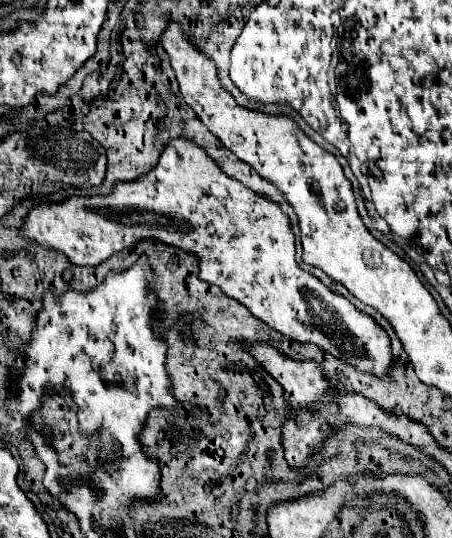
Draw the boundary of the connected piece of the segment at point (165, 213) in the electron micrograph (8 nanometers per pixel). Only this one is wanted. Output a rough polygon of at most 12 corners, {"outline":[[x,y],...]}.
{"outline":[[191,140],[21,234],[99,266],[145,238],[197,256],[277,332],[391,370],[375,320],[297,266],[281,208]]}

